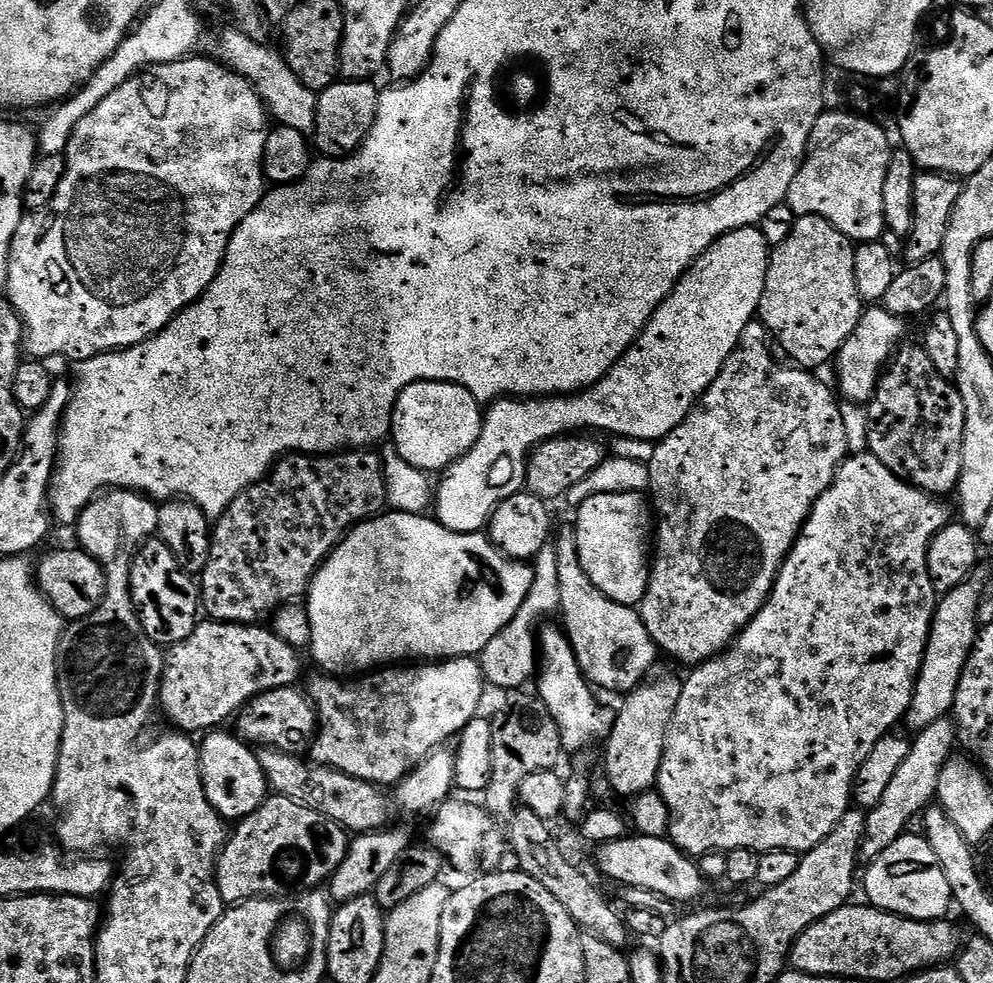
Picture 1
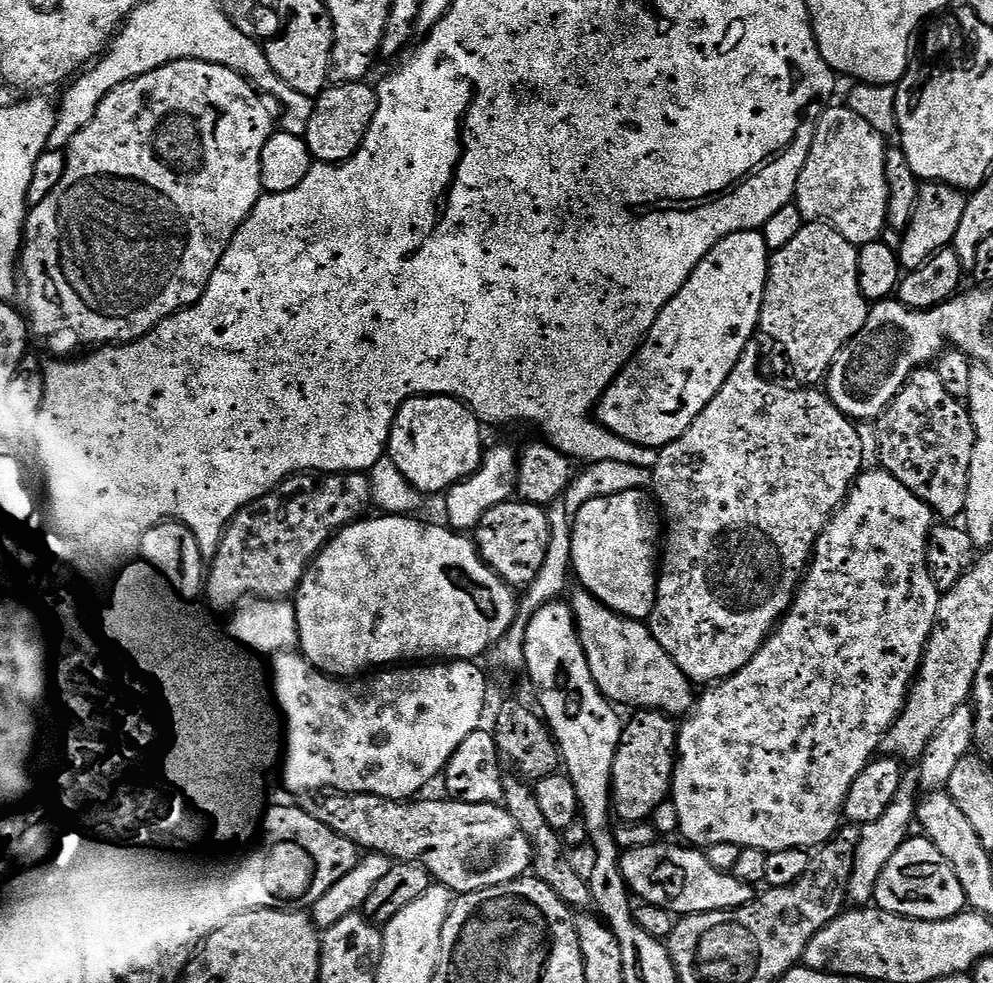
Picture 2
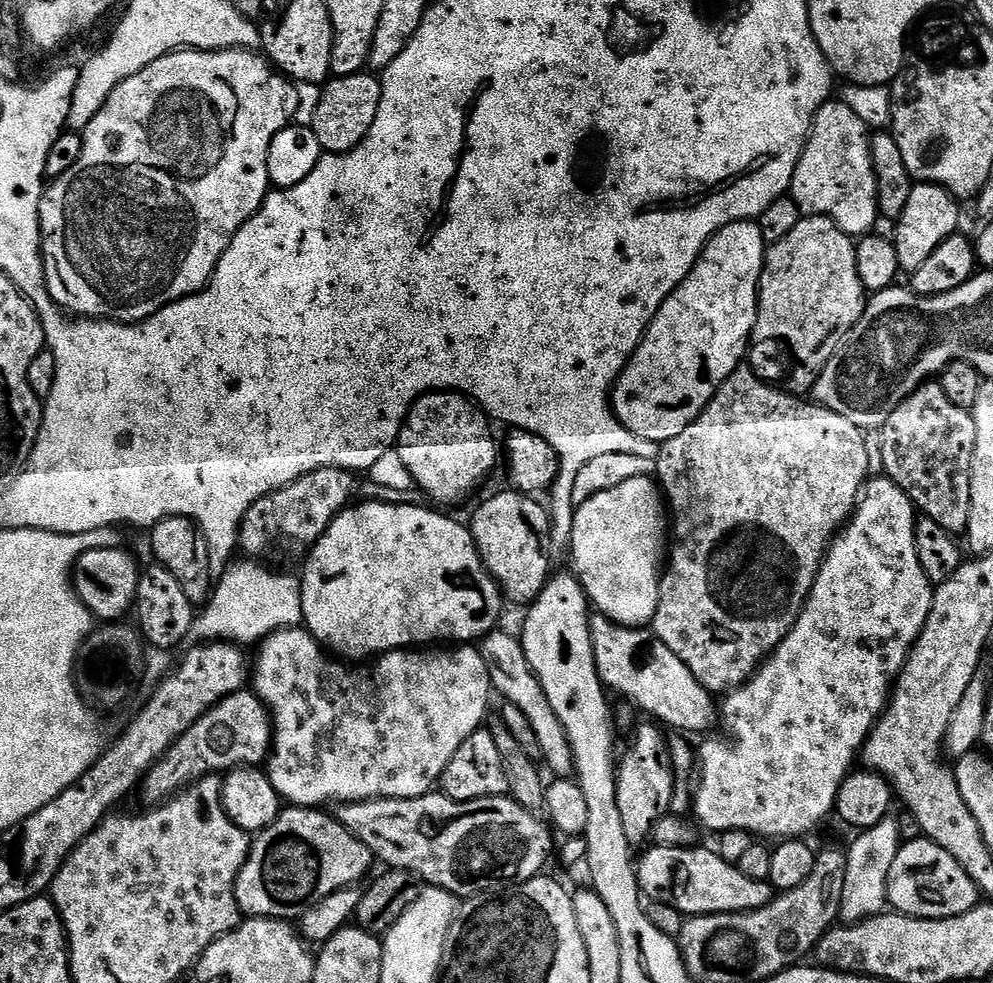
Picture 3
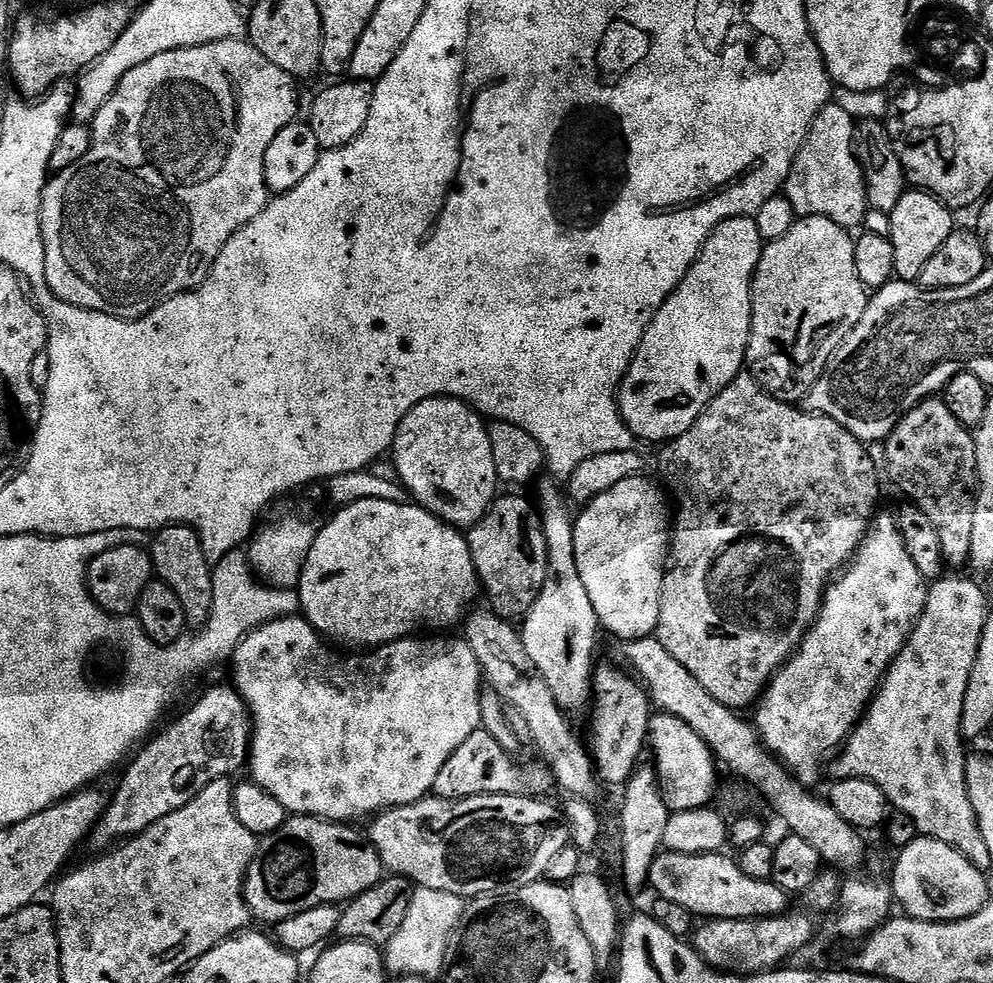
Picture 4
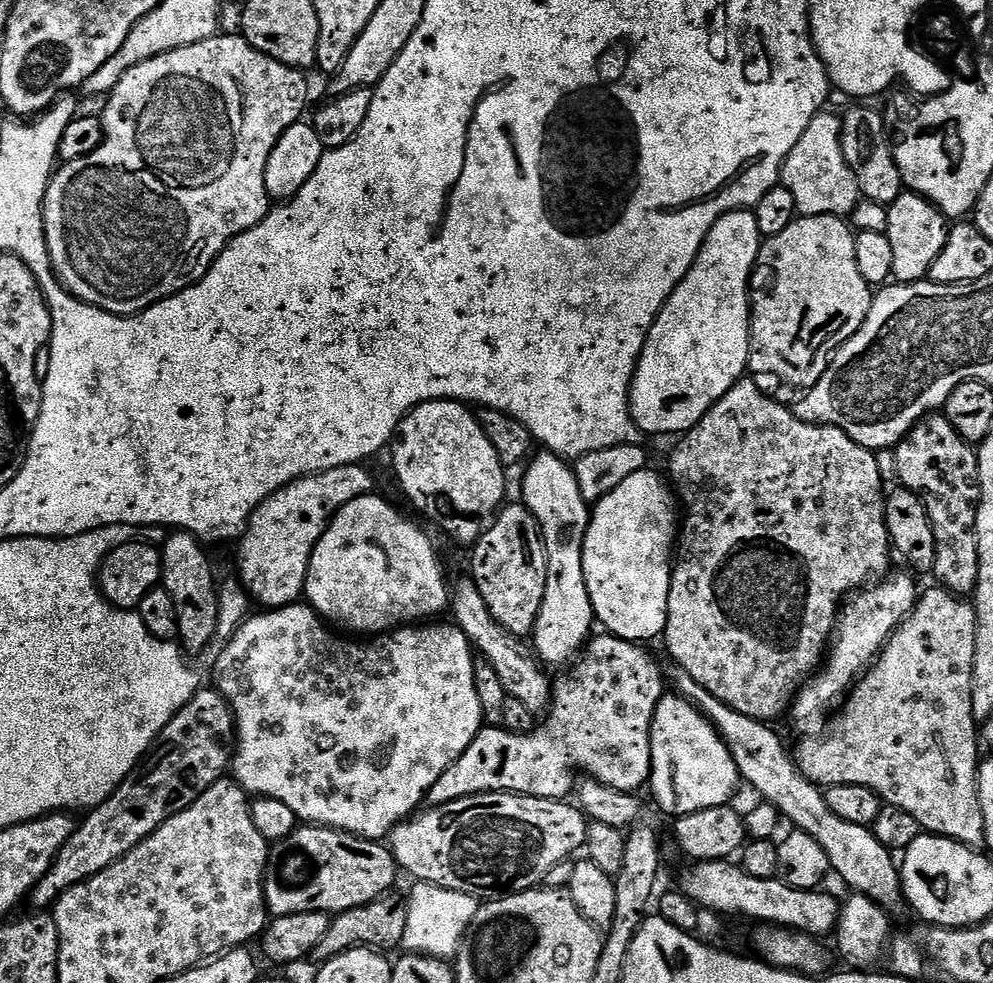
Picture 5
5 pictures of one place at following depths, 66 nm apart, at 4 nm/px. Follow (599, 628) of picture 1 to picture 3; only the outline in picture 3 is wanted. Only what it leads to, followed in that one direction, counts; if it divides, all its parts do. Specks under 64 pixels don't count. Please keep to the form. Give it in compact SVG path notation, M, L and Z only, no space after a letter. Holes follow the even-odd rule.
M599 614L593 615L589 619L588 625L592 635L594 662L600 675L600 682L605 689L612 691L613 688L618 695L633 700L648 715L645 717L651 718L669 729L671 729L670 727L677 728L680 731L677 733L708 731L711 733L713 731L711 728L717 727L718 704L717 701L712 701L715 700L713 693L704 688L702 682L698 682L698 678L694 678L694 674L690 674L690 666L686 666L686 662L682 662L682 658L678 658L678 654L674 654L674 650L670 650L670 646L663 644L655 634L648 630L627 628L621 624L615 624L609 616Z

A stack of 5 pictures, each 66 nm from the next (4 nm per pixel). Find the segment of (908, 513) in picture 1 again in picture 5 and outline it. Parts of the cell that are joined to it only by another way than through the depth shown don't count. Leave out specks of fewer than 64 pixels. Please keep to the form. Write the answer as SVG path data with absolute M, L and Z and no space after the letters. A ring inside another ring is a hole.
M907 571L895 572L871 586L851 593L843 601L822 667L801 683L790 704L790 716L792 712L792 720L800 734L819 729L816 727L829 719L828 711L832 707L835 709L851 692L852 685L875 664L876 657L884 651L884 645L888 643L896 627L915 608L918 587L911 580L913 577Z

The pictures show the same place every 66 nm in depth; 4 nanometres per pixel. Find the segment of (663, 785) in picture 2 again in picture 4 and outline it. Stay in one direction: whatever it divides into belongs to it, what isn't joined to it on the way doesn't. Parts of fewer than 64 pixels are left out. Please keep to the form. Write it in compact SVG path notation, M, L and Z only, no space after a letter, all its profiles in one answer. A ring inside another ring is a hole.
M644 762L633 772L628 783L623 785L624 801L620 804L620 876L624 879L624 888L628 892L640 892L649 887L648 879L654 862L664 847L662 834L670 815L663 794L660 793L660 778L651 763Z

